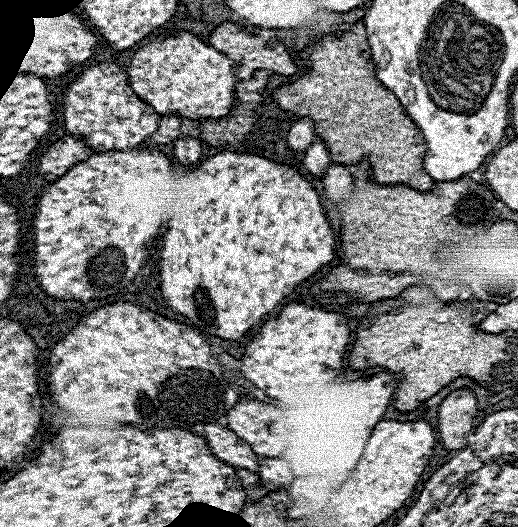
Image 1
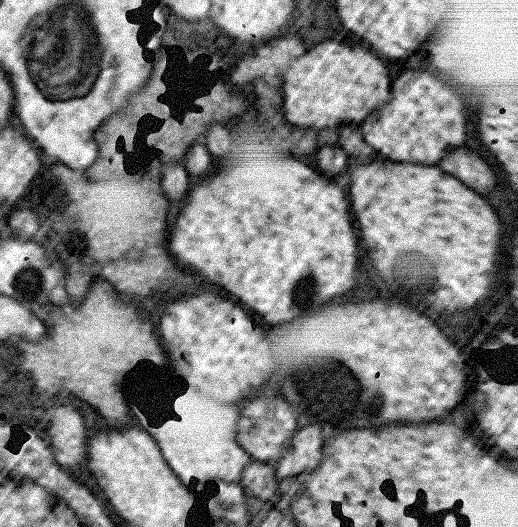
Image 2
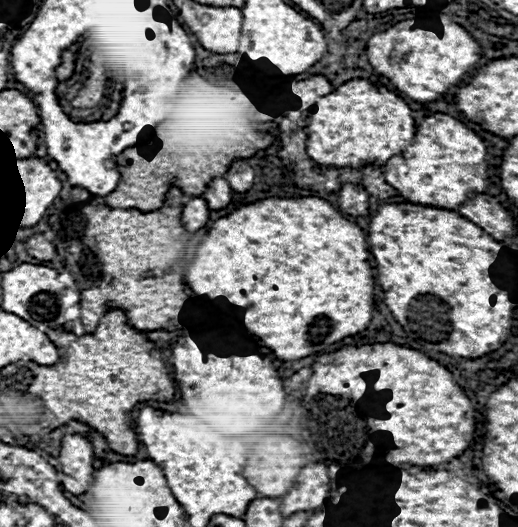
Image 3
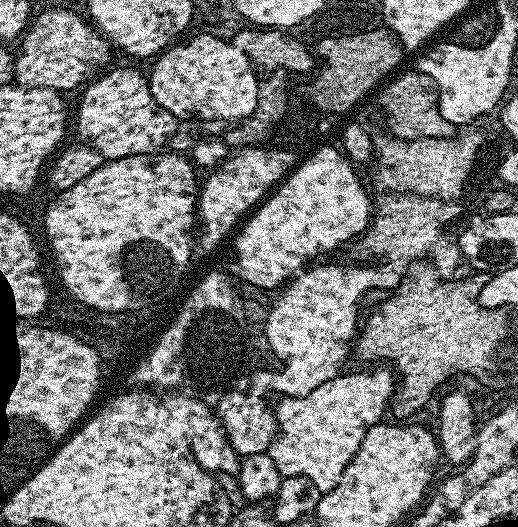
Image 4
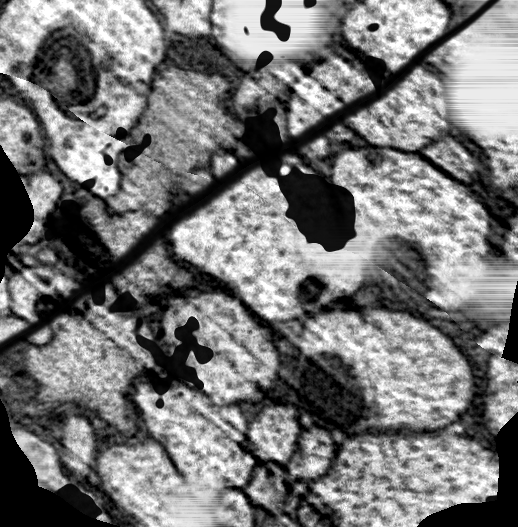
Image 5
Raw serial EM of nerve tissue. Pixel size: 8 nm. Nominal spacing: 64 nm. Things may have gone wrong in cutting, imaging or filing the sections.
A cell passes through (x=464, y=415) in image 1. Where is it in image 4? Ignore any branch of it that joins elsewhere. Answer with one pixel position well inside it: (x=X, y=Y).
(x=455, y=422)

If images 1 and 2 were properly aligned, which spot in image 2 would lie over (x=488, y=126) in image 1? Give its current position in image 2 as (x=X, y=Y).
(x=34, y=111)

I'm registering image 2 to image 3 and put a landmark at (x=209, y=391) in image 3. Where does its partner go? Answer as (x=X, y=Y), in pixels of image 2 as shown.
(x=200, y=361)

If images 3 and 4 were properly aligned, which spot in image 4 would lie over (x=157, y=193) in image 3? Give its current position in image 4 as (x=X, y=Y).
(x=397, y=116)

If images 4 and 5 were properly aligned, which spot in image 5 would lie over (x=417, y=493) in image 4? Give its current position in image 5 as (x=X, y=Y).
(x=117, y=501)

